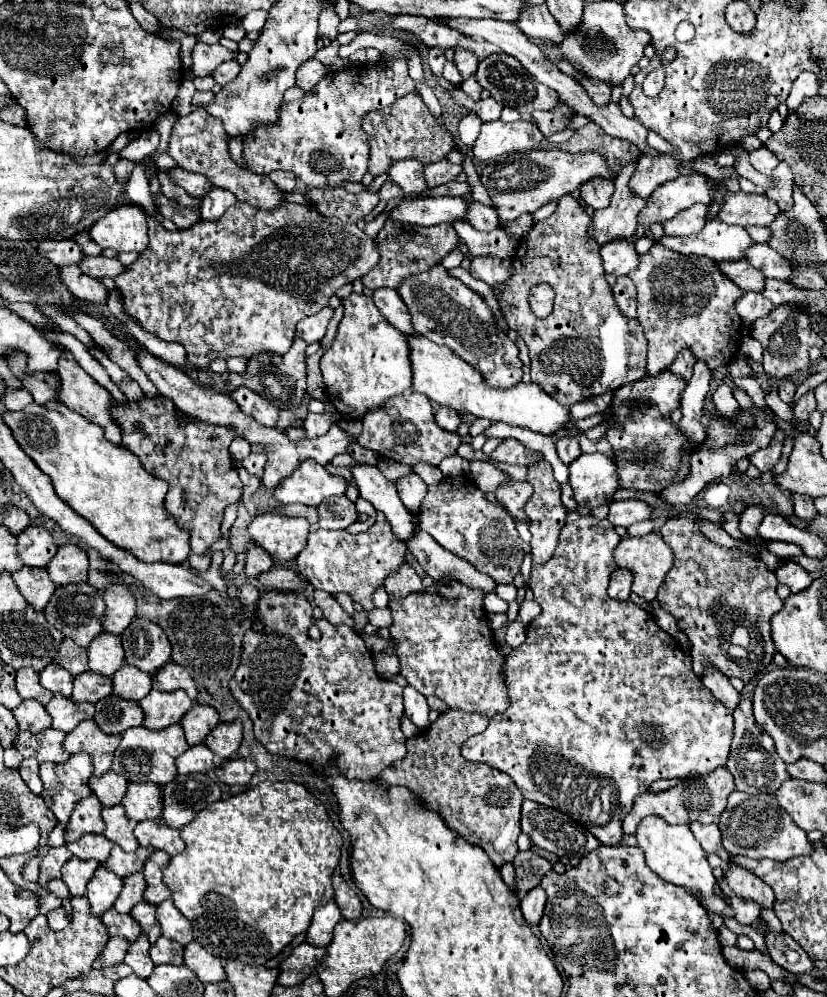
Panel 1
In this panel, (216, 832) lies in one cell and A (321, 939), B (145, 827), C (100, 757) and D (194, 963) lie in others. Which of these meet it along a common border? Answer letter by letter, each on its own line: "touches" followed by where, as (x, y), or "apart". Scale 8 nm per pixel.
A: touches (314, 912)
B: touches (184, 843)
C: apart
D: touches (208, 951)

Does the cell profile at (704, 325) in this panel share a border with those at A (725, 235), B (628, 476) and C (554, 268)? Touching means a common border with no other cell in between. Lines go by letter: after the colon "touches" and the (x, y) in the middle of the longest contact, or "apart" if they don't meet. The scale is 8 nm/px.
A: touches (687, 254)
B: touches (658, 372)
C: touches (647, 343)

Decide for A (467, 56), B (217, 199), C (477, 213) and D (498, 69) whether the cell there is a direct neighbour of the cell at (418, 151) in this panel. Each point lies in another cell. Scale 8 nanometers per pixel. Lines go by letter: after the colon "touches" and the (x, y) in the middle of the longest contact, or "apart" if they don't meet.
A: apart
B: apart
C: apart
D: apart

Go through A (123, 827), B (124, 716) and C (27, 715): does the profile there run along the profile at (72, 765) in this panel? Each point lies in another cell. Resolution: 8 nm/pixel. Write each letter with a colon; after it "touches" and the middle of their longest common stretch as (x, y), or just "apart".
A: apart
B: apart
C: apart

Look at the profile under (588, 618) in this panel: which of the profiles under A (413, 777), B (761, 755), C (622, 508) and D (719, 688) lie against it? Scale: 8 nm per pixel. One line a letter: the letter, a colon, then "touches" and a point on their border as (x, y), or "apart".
A: touches (487, 763)
B: touches (732, 738)
C: touches (610, 522)
D: touches (714, 695)

